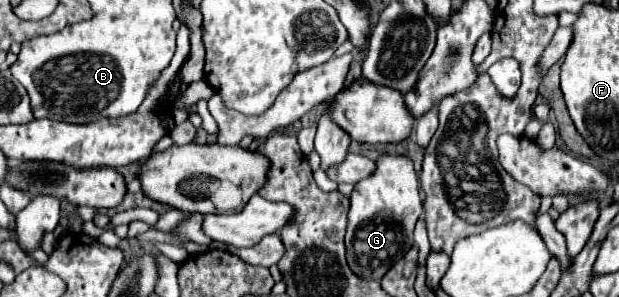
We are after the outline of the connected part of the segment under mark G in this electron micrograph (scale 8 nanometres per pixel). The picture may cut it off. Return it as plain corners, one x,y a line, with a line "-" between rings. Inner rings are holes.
381,154
375,164
375,172
359,180
349,196
351,210
345,234
347,262
365,280
381,278
413,246
413,228
423,212
413,160
401,154

